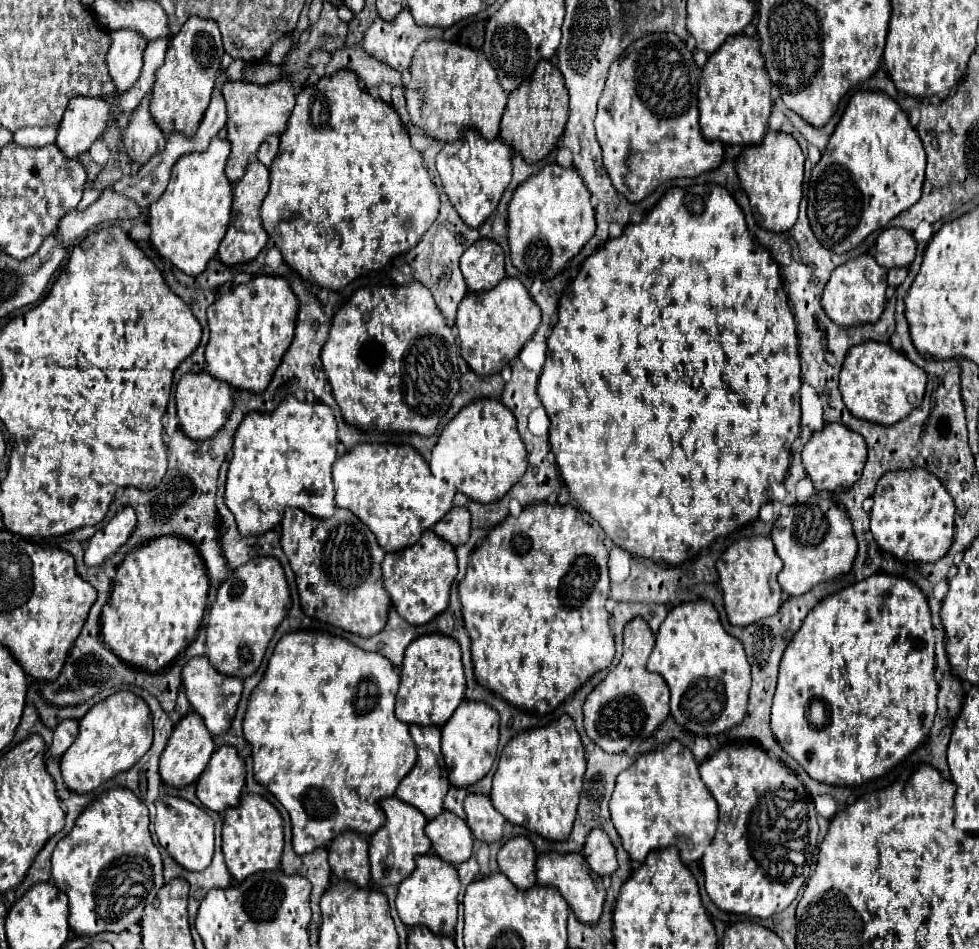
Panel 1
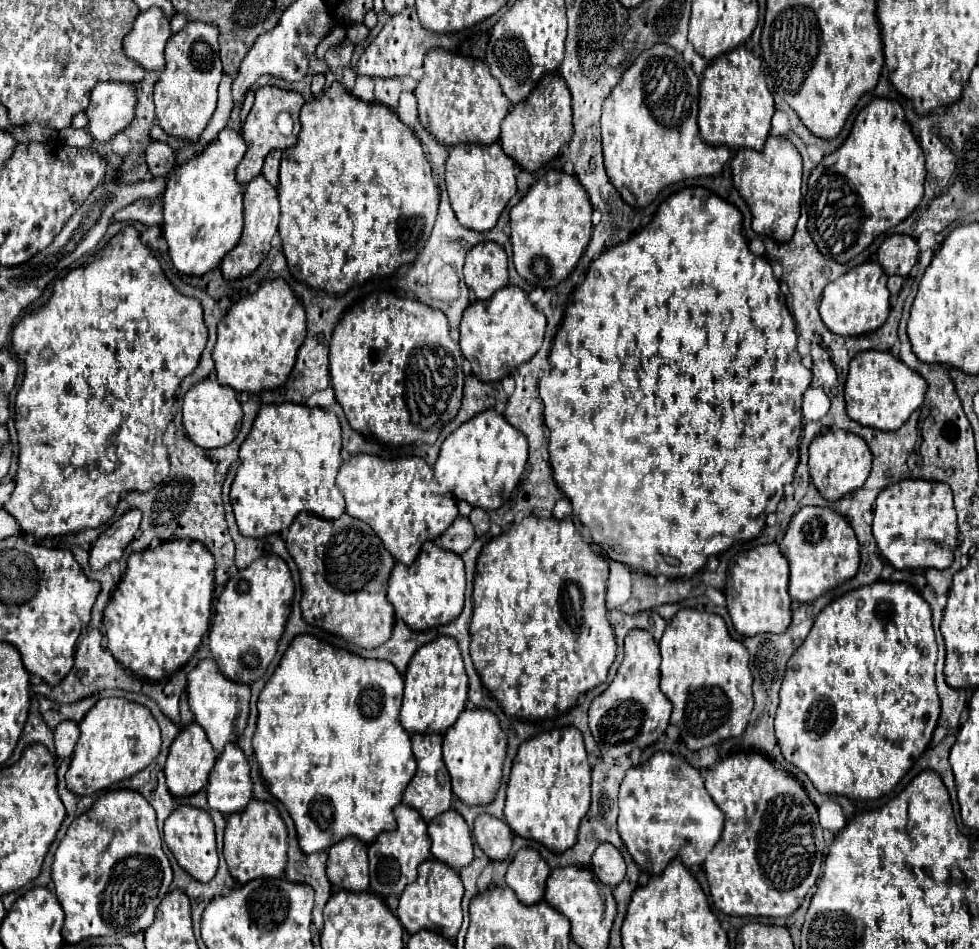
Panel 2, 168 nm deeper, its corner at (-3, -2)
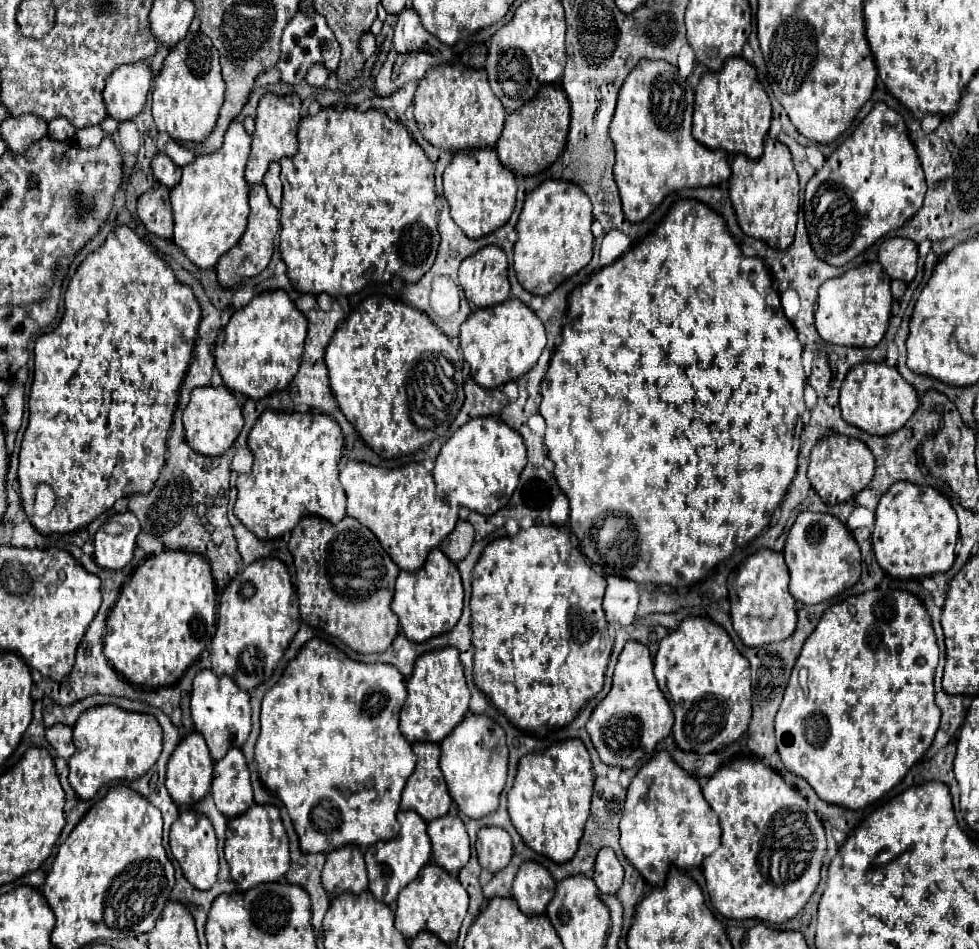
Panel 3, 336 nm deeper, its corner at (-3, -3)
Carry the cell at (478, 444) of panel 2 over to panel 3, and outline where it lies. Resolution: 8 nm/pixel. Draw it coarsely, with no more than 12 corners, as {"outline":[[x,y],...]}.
{"outline":[[500,418],[470,420],[434,462],[440,492],[502,510],[526,446]]}

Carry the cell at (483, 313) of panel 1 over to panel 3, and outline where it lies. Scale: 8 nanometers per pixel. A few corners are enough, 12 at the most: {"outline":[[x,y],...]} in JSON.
{"outline":[[518,298],[474,310],[460,328],[472,378],[496,388],[546,346]]}

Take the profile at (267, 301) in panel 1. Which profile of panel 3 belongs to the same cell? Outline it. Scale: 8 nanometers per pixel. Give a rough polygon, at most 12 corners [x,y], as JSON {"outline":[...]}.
{"outline":[[256,294],[216,340],[224,386],[254,400],[298,372],[308,322]]}

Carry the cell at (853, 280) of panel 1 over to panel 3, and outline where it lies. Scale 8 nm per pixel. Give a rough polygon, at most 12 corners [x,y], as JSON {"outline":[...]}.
{"outline":[[868,262],[826,280],[816,330],[876,346],[890,320],[890,276]]}

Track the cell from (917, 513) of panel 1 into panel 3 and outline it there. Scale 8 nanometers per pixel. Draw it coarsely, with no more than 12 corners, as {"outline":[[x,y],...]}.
{"outline":[[898,482],[872,546],[894,578],[948,572],[958,540],[946,496]]}

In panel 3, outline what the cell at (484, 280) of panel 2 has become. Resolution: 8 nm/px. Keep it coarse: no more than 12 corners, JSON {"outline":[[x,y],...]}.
{"outline":[[482,248],[458,280],[472,306],[510,296],[506,254]]}

